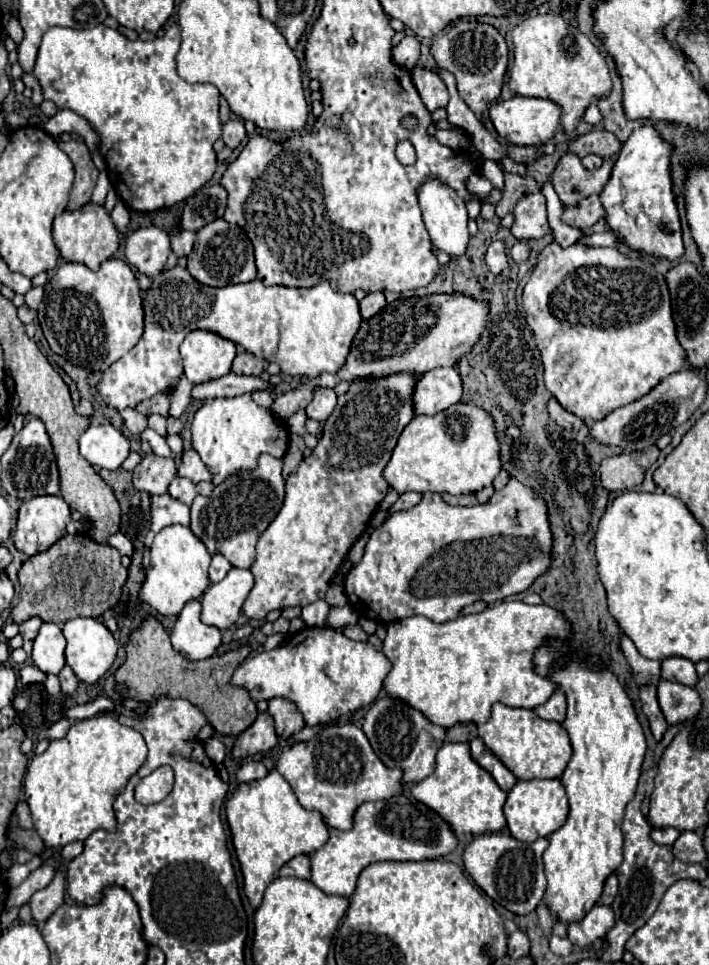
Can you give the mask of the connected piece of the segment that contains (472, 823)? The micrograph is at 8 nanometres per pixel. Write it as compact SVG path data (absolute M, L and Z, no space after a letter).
M444 744L436 756L434 774L414 784L412 796L432 808L444 822L448 822L456 836L500 832L506 826L506 818L502 814L506 792L496 786L486 770L472 762L468 754L468 744Z

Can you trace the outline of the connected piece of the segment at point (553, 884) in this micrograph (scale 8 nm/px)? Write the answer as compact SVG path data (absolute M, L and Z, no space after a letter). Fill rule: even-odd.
M548 640L536 648L532 664L534 672L554 682L568 700L562 726L570 736L572 758L560 780L570 800L570 814L564 826L548 838L550 846L544 852L548 888L544 898L562 922L574 922L596 904L604 880L622 862L624 808L636 792L646 738L632 700L616 674L596 662L590 652L580 656L572 640ZM562 658L566 658L566 664L558 666Z

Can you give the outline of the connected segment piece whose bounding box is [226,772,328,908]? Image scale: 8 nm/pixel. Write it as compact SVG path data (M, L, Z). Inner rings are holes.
M270 772L262 780L240 784L226 802L226 820L244 876L244 894L252 908L260 906L266 886L288 860L298 854L312 854L328 840L328 828L320 814L302 808L290 784L278 772Z

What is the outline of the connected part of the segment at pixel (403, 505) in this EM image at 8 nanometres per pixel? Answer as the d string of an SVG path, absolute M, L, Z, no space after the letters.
M408 492L408 494L402 494L398 500L396 500L396 504L388 510L388 514L392 516L392 514L396 514L396 512L406 512L406 510L410 510L410 508L414 508L418 502L420 502L420 494L412 494L412 492Z

